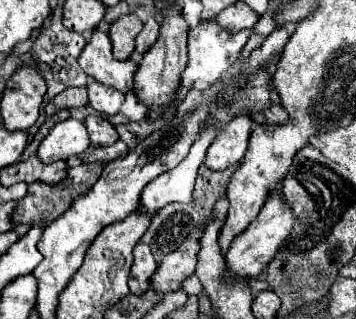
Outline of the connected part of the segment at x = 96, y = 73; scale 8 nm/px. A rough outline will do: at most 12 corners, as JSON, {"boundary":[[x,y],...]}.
{"boundary":[[98,28],[78,64],[94,80],[124,94],[138,64],[112,56],[108,32]]}

